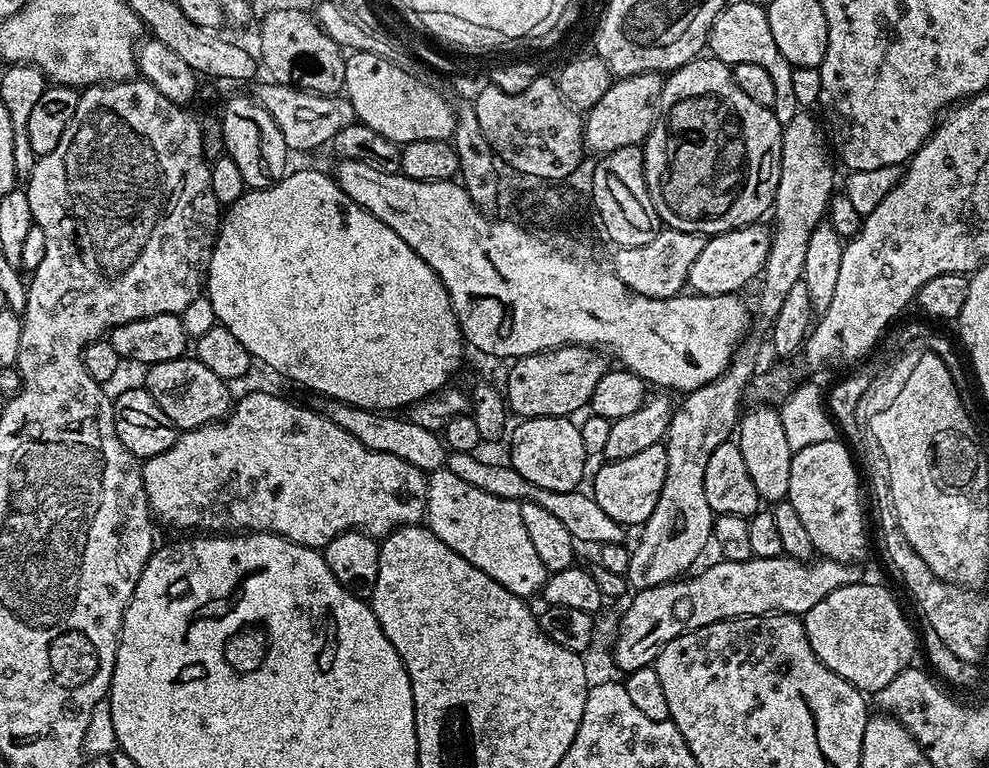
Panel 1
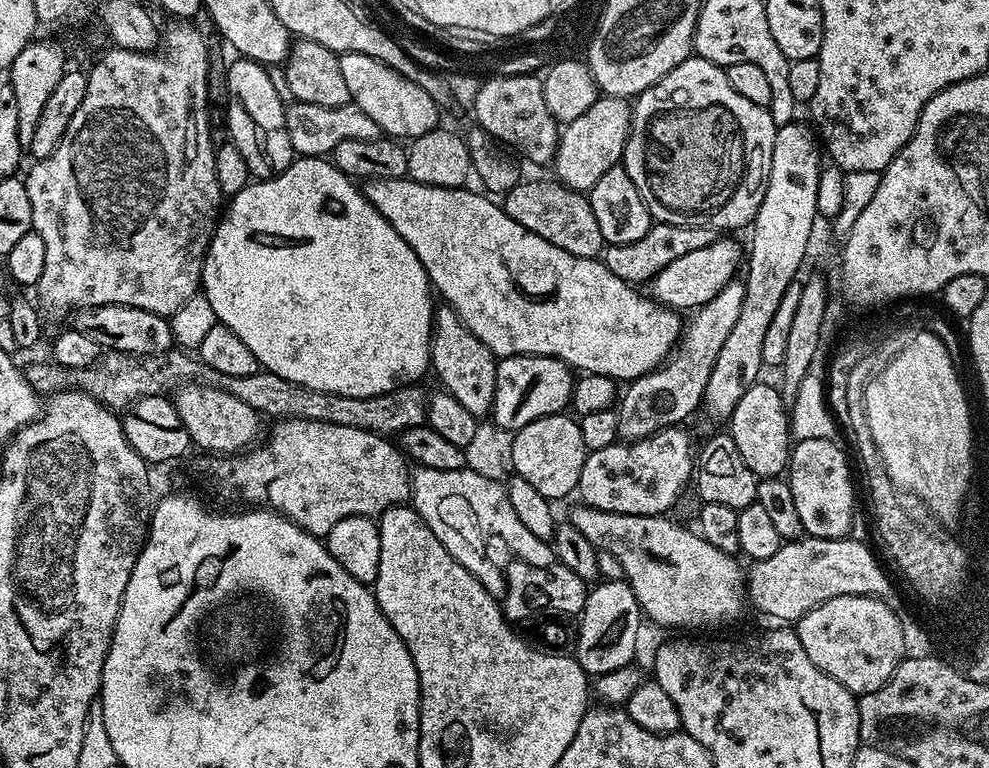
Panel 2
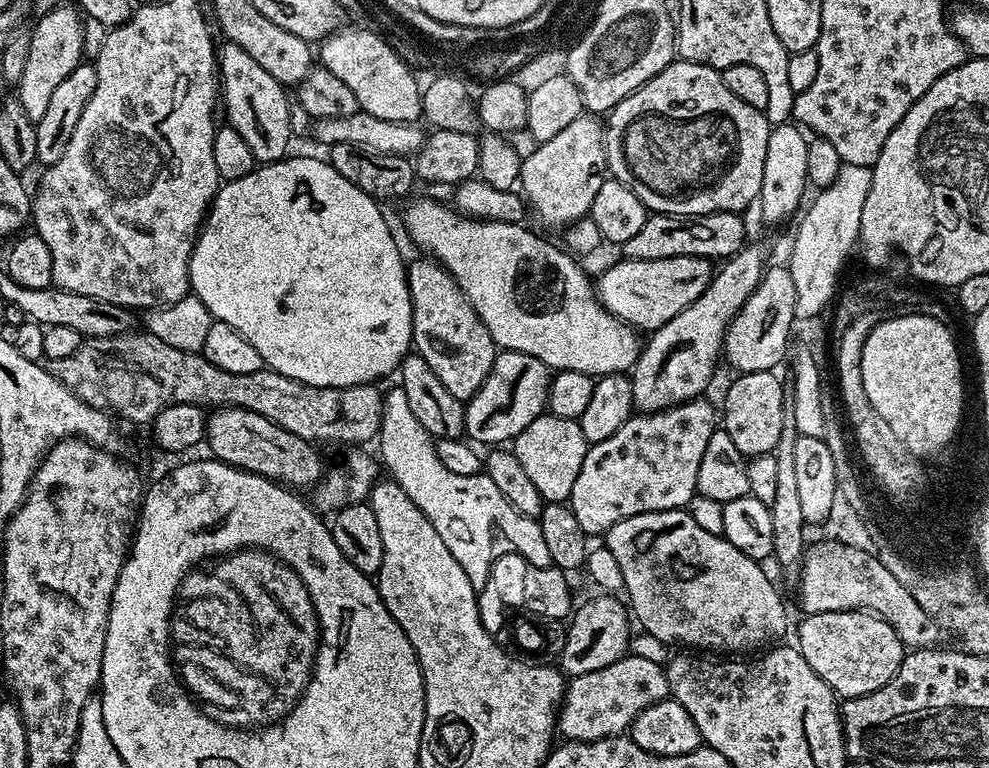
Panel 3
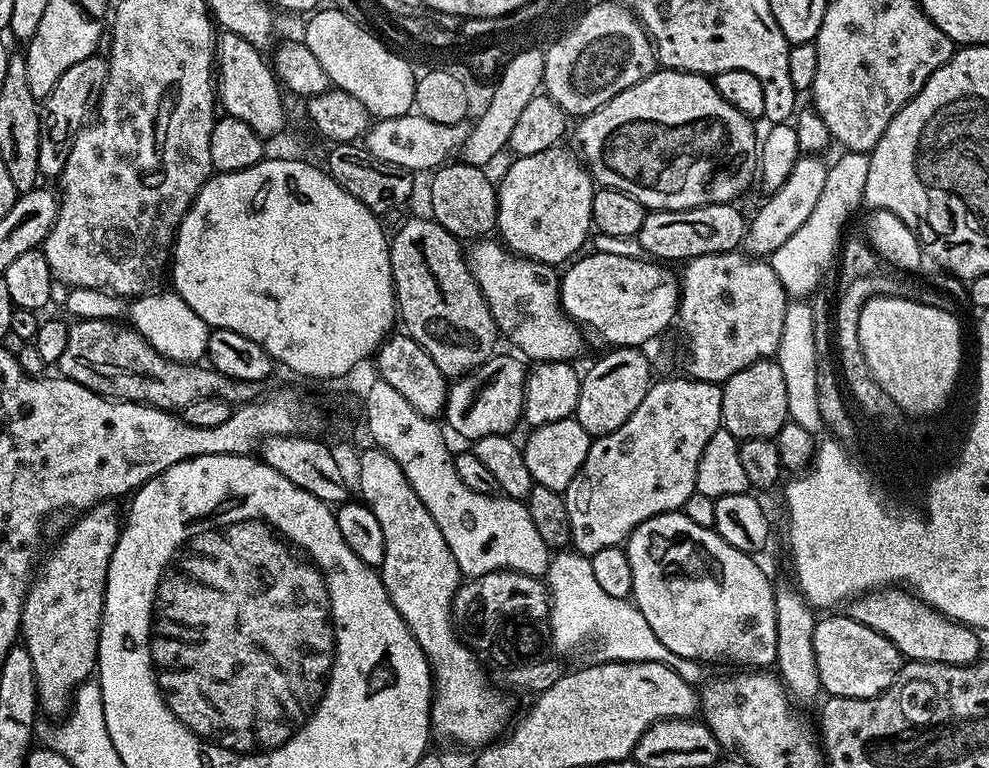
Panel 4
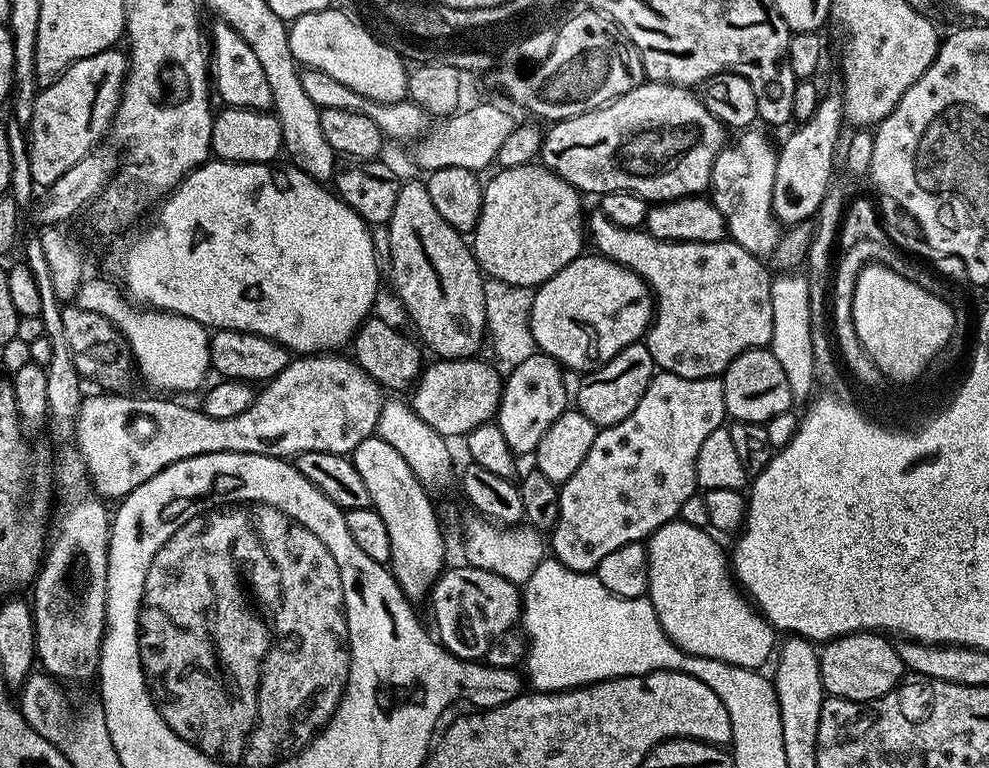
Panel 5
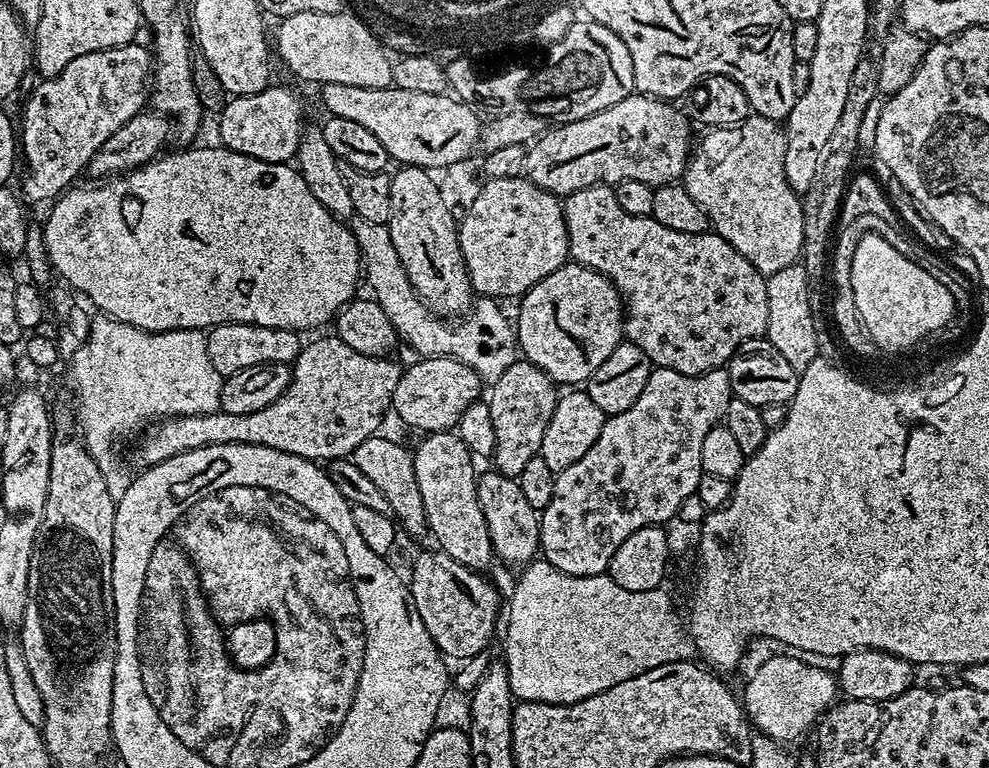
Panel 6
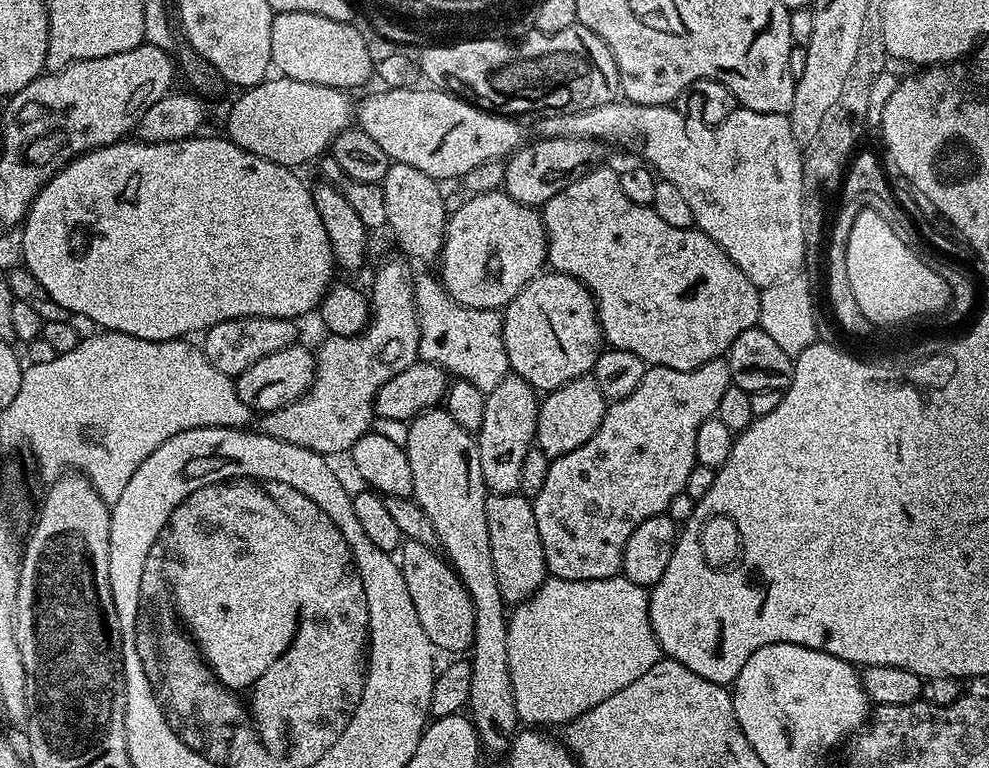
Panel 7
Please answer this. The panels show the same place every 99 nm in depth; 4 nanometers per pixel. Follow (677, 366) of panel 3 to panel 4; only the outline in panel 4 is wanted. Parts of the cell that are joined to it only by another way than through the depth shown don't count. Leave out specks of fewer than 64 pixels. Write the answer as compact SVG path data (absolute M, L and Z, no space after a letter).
M816 154L801 155L794 162L786 182L767 197L768 201L757 210L756 217L747 221L743 247L749 257L771 257L772 252L778 250L778 246L783 246L790 234L798 234L798 226L810 218L818 197L822 195L822 186L826 183L828 173L828 164L820 160L823 159Z

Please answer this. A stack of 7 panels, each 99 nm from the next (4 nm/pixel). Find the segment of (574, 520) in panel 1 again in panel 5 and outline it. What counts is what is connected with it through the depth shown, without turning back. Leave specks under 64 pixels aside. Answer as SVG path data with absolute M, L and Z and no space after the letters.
M677 518L670 523L663 524L662 527L649 536L646 544L648 549L648 590L646 594L655 608L655 612L658 614L659 621L662 622L662 628L666 630L666 634L680 649L684 649L688 653L692 653L698 657L718 658L720 661L730 662L731 665L742 666L746 669L761 669L765 667L764 664L769 660L771 654L773 657L775 653L778 642L778 639L776 640L776 630L741 592L741 589L737 586L735 579L731 575L730 562L725 551L723 554L721 548L706 533L708 532Z

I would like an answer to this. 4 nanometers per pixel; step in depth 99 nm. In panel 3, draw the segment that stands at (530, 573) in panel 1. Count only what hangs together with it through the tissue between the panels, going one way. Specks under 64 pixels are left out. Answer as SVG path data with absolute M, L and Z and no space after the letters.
M400 386L384 392L384 417L379 444L379 459L382 464L384 459L388 467L387 475L396 480L398 486L410 494L414 506L418 506L418 510L430 518L430 526L438 530L442 542L446 542L450 554L458 558L458 566L466 570L466 578L470 578L477 590L486 586L492 563L498 555L496 536L501 536L511 551L528 559L534 566L553 567L539 519L514 510L514 506L506 502L502 490L490 482L487 474L467 476L446 470L446 466L442 466L442 458L438 458L436 453L436 440L415 418L409 399Z

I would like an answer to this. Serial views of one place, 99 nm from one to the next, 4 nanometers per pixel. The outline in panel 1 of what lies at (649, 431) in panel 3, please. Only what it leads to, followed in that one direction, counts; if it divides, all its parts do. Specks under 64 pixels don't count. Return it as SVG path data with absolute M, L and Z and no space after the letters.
M663 443L654 444L633 454L630 458L620 461L607 461L601 463L601 468L592 476L590 495L614 520L614 522L630 526L644 525L654 513L658 505L659 495L662 493L662 484L666 477L667 450Z

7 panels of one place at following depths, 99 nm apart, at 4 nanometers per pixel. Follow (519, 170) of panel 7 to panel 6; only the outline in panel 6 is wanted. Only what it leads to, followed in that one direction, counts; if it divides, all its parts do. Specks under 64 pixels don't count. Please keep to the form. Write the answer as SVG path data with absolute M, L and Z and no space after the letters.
M633 94L593 116L552 126L556 128L549 127L544 135L538 140L533 140L527 149L523 175L530 183L561 198L574 190L582 190L595 184L615 186L618 182L626 182L626 178L646 182L654 189L659 188L661 184L677 183L688 166L694 140L692 144L693 125L689 117L681 109L680 113L676 107L675 103L658 100L655 96Z

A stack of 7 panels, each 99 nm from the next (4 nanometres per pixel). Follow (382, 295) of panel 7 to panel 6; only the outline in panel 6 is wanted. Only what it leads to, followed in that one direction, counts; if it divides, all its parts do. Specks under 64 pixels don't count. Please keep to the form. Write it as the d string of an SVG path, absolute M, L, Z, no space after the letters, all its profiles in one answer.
M335 334L320 336L309 344L307 341L290 367L292 381L290 386L286 386L282 398L270 402L270 406L262 406L262 410L254 410L254 414L226 414L219 411L193 416L173 416L155 421L151 426L143 429L142 439L139 441L141 444L136 448L137 462L140 466L151 466L166 458L172 458L179 452L219 444L270 446L274 450L282 450L286 454L298 454L302 458L317 462L331 462L351 457L352 451L362 446L366 438L381 431L380 423L383 422L384 415L389 415L394 390L398 386L398 378L402 371L401 365L396 365L387 355L370 357L366 354L358 354Z

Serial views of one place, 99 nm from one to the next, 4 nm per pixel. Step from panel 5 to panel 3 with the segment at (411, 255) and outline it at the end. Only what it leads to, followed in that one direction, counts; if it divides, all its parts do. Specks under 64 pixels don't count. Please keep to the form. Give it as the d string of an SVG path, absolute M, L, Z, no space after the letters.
M420 258L407 265L408 289L412 299L412 342L414 352L426 360L455 398L466 402L490 374L498 351L490 330L478 318L474 306L454 278L431 258Z

